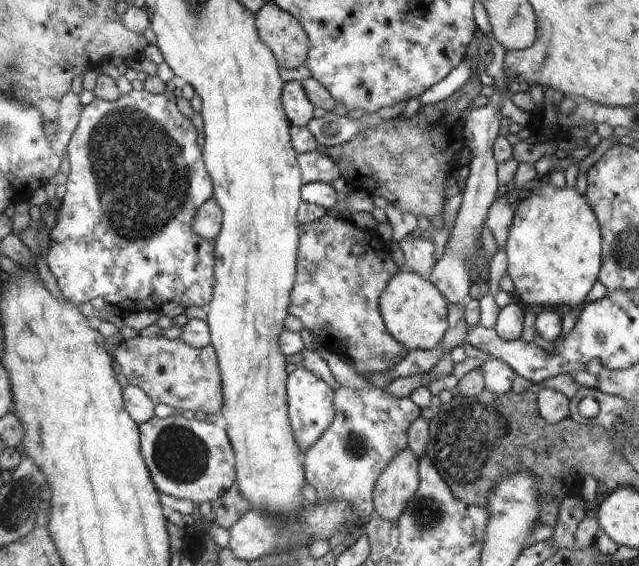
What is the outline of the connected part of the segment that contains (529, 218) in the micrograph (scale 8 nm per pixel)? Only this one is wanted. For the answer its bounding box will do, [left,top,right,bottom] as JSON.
[507,183,602,311]

